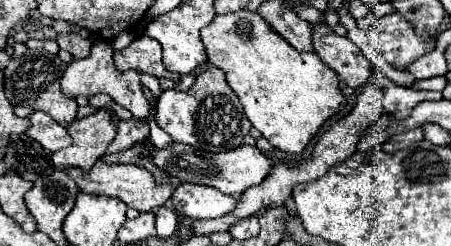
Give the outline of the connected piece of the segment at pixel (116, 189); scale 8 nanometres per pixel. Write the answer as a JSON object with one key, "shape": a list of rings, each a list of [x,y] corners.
{"shape":[[[97,162],[89,172],[83,170],[65,170],[79,186],[81,192],[89,192],[89,194],[105,194],[105,196],[115,196],[119,200],[123,200],[129,208],[135,208],[137,212],[151,212],[155,208],[161,208],[171,194],[175,192],[173,184],[159,184],[153,174],[143,168],[143,166],[125,166],[125,164],[115,164],[109,166],[105,162]]]}

